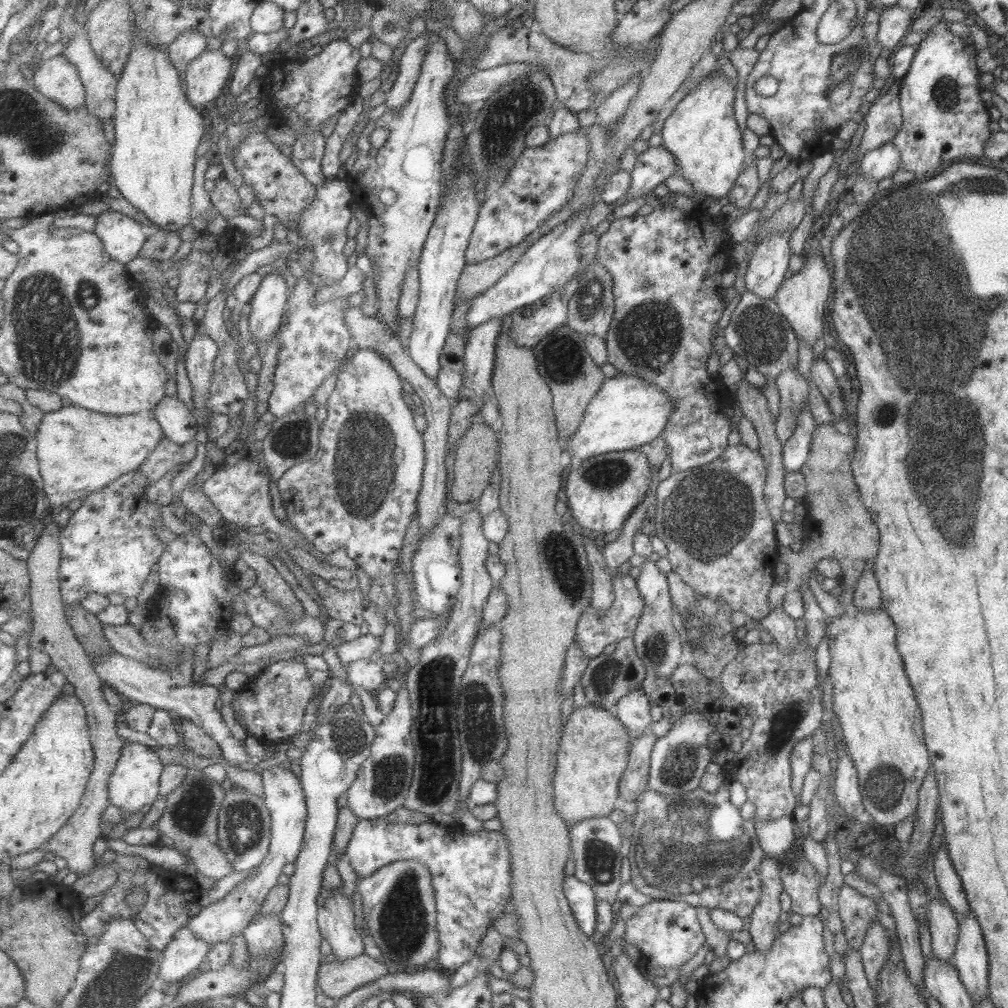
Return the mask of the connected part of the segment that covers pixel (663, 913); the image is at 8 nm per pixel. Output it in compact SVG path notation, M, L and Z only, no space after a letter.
M655 899L637 908L626 920L625 942L637 946L641 954L650 959L652 968L680 968L690 961L706 938L696 918L696 907L679 899Z

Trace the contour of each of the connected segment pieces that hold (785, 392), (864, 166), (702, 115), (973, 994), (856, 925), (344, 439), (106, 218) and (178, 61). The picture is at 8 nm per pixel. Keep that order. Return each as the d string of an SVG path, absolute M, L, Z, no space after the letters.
M786 369L776 377L780 394L780 412L776 422L777 437L784 444L796 430L798 413L807 402L810 385L797 369Z
M892 142L868 151L858 163L859 171L876 182L892 178L901 166L901 155Z
M720 72L716 76L704 78L697 88L676 105L676 108L665 120L662 128L663 148L676 158L676 164L680 168L679 176L692 184L694 192L702 192L712 198L724 198L728 193L735 191L734 182L740 176L744 166L743 132L738 127L735 117L735 84L730 83L725 75Z
M972 910L959 919L959 926L960 935L951 963L972 1001L979 1002L989 995L989 957L984 933Z
M842 885L839 892L839 914L842 920L842 928L848 942L848 947L856 950L860 950L866 931L870 927L872 921L878 921L878 905L874 898L862 895L856 889L849 885Z
M355 349L354 355L343 364L337 386L328 399L321 451L316 458L291 468L278 481L288 520L318 551L332 555L338 550L348 550L350 557L385 589L395 609L400 604L396 571L406 548L408 528L419 514L428 462L425 433L416 428L417 412L408 406L404 398L404 383L390 358L378 350Z
M104 211L97 217L96 233L114 258L127 265L141 256L149 241L144 224L120 211Z
M188 30L182 34L181 38L178 38L178 41L169 48L174 65L182 71L196 58L202 57L210 46L208 38L206 34L194 30Z

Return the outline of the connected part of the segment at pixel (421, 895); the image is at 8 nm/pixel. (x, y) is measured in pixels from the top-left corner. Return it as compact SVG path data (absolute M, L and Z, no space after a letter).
M418 860L394 862L374 876L361 878L358 886L365 907L364 917L385 958L401 964L405 970L435 966L440 959L442 941L438 929L437 887L430 866Z

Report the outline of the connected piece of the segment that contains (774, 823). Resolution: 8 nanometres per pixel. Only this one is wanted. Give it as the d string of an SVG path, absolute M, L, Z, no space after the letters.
M786 815L776 820L766 820L766 822L754 819L755 832L764 854L778 857L793 845L796 838L792 829L794 821L793 815Z

